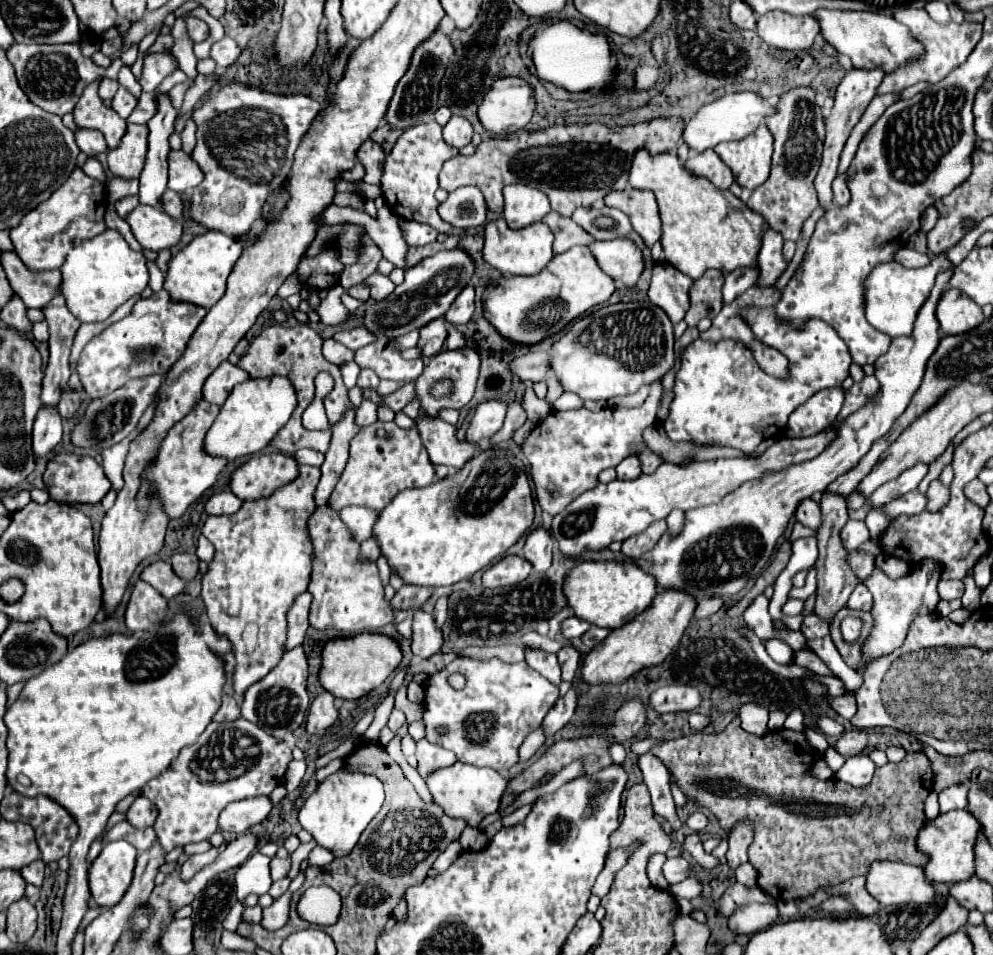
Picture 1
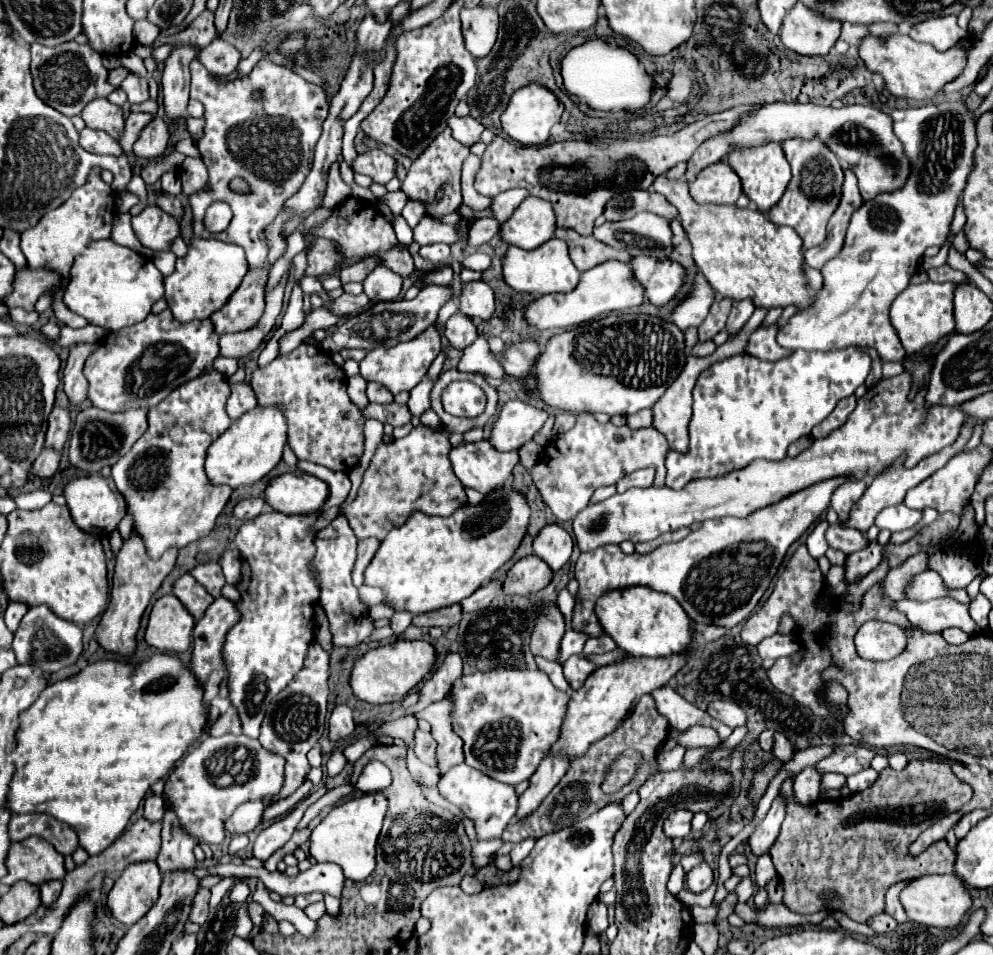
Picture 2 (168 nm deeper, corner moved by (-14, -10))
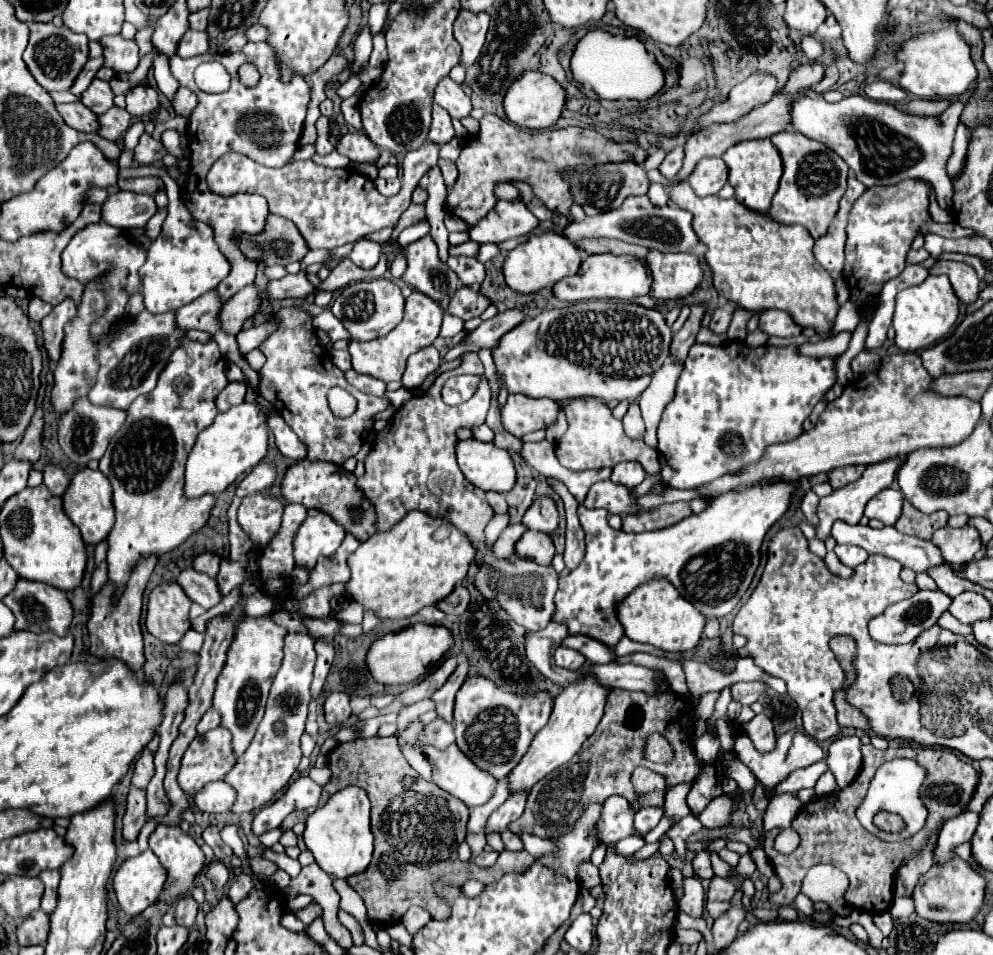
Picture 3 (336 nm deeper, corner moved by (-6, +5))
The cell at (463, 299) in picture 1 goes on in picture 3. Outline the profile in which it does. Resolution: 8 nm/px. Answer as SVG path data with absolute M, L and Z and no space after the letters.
M448 255L448 267L458 273L460 281L470 287L478 287L484 281L484 265L474 257L464 255Z

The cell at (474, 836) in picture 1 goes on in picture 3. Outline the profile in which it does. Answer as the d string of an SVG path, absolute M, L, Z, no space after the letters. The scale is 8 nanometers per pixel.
M504 831L504 835L502 835L502 841L504 841L506 849L510 849L510 851L522 851L522 849L524 849L524 843L522 843L522 839L520 839L518 835L510 833L510 831Z

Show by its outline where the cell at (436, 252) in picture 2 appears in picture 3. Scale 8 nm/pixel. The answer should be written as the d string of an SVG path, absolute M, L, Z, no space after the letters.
M430 235L424 239L418 239L402 249L402 245L392 245L394 255L406 257L406 271L402 273L402 281L416 291L424 293L432 301L440 303L446 297L452 297L456 289L460 289L460 279L452 269L446 267L446 263L438 257L438 247Z

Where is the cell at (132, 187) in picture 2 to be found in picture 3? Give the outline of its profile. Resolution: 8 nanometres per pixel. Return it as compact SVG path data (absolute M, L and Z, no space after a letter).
M140 120L134 121L123 137L124 147L133 150L138 144L139 138L144 131L145 128L143 123Z

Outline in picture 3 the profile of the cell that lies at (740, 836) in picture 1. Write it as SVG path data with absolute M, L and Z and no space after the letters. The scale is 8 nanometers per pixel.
M796 731L796 733L784 733L782 737L778 737L778 745L776 745L776 749L770 751L770 753L756 753L756 749L754 749L754 745L752 745L752 741L750 741L748 737L736 735L734 753L736 753L738 759L756 775L756 779L758 779L764 787L768 787L768 789L772 789L774 785L778 785L778 783L780 783L782 779L786 779L792 771L796 771L796 769L800 769L800 767L808 767L808 765L812 765L812 763L816 763L816 761L820 761L820 759L826 757L826 753L820 749L820 745L818 745L814 739L808 737L806 733L800 733L800 731Z

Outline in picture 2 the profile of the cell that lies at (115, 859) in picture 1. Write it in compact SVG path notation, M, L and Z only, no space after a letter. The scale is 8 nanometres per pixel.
M156 862L128 864L108 892L112 916L126 926L138 922L158 900L160 882L162 876Z

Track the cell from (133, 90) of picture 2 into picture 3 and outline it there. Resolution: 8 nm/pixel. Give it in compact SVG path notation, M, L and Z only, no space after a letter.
M122 35L102 37L100 45L104 47L104 65L116 73L130 73L138 65L138 45L136 39L124 39Z

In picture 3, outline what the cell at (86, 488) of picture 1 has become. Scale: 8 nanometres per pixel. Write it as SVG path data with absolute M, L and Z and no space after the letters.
M88 467L76 471L76 475L72 477L72 483L68 487L68 493L64 493L64 511L72 519L72 523L80 529L84 543L98 545L100 541L104 541L108 537L108 533L114 525L110 481L100 471L92 471Z

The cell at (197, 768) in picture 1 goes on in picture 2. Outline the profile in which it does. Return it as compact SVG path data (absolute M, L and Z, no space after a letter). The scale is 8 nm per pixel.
M224 734L220 738L206 736L196 750L192 750L182 764L168 776L166 786L164 786L164 800L166 804L176 812L182 828L190 834L196 836L198 844L212 844L218 846L226 840L226 828L224 820L232 816L234 808L242 804L244 800L264 800L268 796L276 796L284 784L284 758L276 756L274 752L268 752L260 740L252 740L250 736L234 736L234 734Z

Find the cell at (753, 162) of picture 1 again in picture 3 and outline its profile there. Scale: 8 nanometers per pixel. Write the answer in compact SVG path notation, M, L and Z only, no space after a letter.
M756 139L756 141L742 141L730 147L722 155L724 163L728 165L728 183L736 191L736 199L758 213L768 213L772 197L778 189L778 181L782 177L782 159L778 149L772 145L770 139Z

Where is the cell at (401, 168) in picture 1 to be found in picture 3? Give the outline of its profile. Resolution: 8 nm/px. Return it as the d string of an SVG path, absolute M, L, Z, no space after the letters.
M432 105L432 127L430 127L430 141L436 141L440 145L448 143L454 137L454 127L452 127L452 119L448 115L446 109L442 109L440 105Z

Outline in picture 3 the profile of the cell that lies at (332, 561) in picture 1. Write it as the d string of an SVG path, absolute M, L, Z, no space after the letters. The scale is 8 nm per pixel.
M326 513L306 517L294 537L294 559L306 569L314 569L320 555L330 557L344 539L344 529Z

